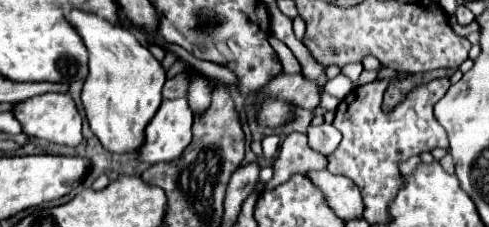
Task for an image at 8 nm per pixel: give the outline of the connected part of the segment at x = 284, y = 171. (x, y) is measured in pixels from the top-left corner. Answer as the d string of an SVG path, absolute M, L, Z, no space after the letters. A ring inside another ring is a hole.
M290 133L282 147L278 149L274 161L272 161L274 177L266 185L266 189L274 189L276 185L288 181L292 173L308 173L326 169L326 157L314 149L310 149L306 135L302 133Z

